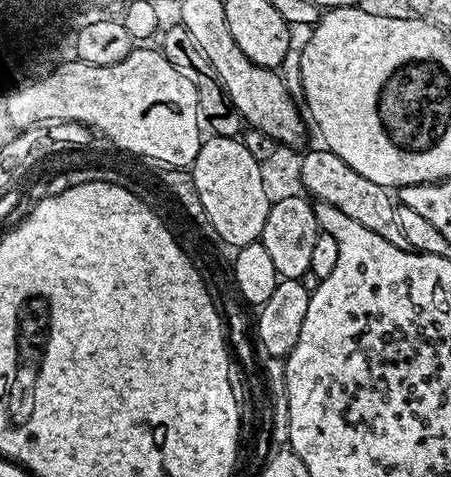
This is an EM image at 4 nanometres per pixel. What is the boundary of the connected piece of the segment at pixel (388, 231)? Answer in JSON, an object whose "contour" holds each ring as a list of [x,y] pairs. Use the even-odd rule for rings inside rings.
{"contour":[[[306,151],[302,155],[302,189],[314,201],[335,206],[335,210],[343,210],[343,214],[348,214],[355,218],[355,222],[367,226],[367,230],[375,230],[375,234],[379,234],[379,238],[387,238],[391,246],[409,248],[409,236],[401,225],[402,213],[394,197],[393,200],[389,197],[392,196],[390,189],[379,186],[379,182],[371,182],[371,178],[363,178],[363,174],[351,170],[351,166],[347,166],[347,162],[343,162],[343,158],[339,158],[334,152],[320,151]]]}

